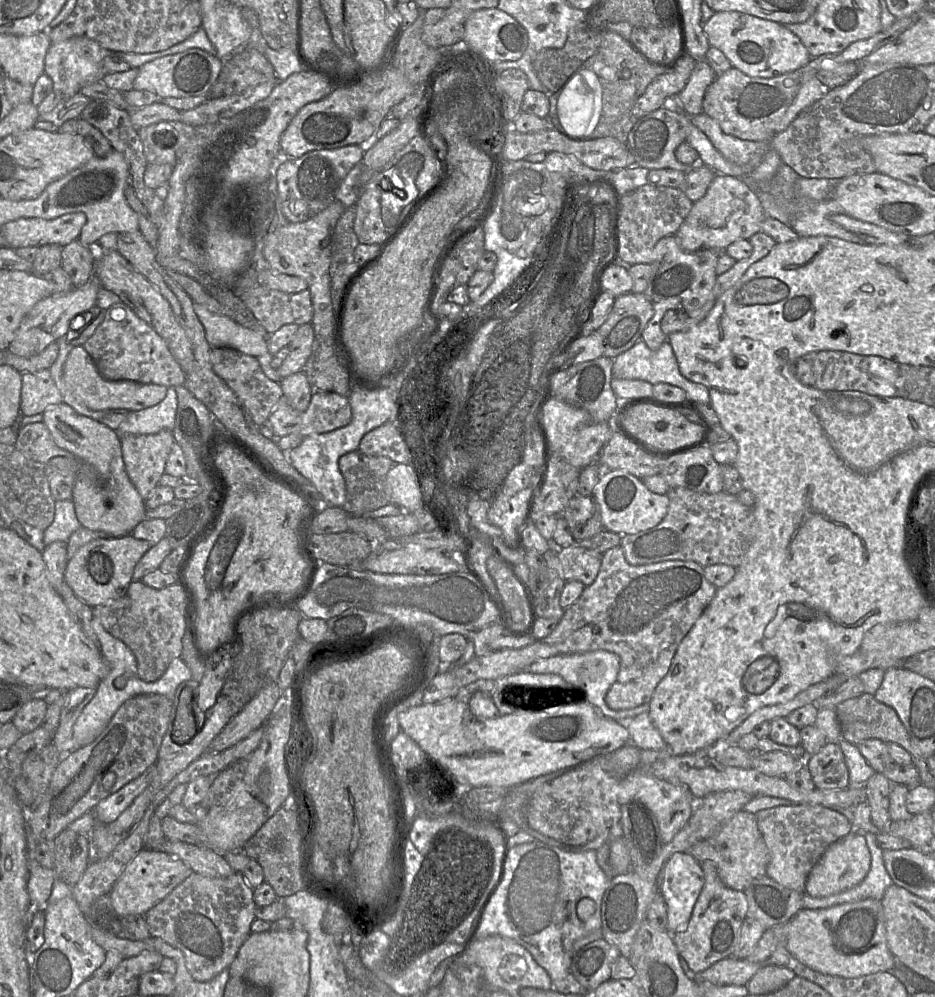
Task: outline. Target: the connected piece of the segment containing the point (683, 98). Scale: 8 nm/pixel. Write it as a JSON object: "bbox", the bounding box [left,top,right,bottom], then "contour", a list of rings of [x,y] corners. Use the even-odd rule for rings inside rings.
{"bbox":[676,59,715,116],"contour":[[[705,59],[696,60],[686,86],[676,96],[680,110],[689,116],[703,113],[705,93],[715,78],[715,71]]]}

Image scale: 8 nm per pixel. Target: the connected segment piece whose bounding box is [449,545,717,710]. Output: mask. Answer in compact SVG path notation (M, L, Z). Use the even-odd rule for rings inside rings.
M620 545L602 554L597 578L564 610L563 617L549 636L523 648L502 649L485 656L475 656L465 665L452 667L449 671L459 686L465 687L479 680L495 681L525 671L532 663L541 659L606 650L615 653L620 660L620 671L606 694L606 704L612 710L632 709L649 703L655 687L666 675L679 644L713 600L716 591L717 587L706 579L703 567L693 561L668 560L631 565Z

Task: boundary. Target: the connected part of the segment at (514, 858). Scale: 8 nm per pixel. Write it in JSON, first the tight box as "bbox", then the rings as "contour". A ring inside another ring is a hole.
{"bbox":[472,841,610,981],"contour":[[[540,841],[507,849],[502,877],[485,904],[472,939],[500,935],[513,939],[532,955],[534,960],[557,981],[569,973],[573,955],[586,944],[603,937],[601,931],[601,901],[610,878],[597,862],[596,852],[571,851]]]}

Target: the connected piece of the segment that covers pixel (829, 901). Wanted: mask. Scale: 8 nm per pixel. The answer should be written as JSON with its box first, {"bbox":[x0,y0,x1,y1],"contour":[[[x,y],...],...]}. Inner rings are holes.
{"bbox":[802,832,893,909],"contour":[[[864,832],[864,837],[871,854],[871,867],[865,879],[849,890],[827,897],[818,898],[805,894],[802,900],[803,909],[823,909],[866,899],[882,899],[893,881],[885,868],[883,850],[876,842],[875,832]]]}

